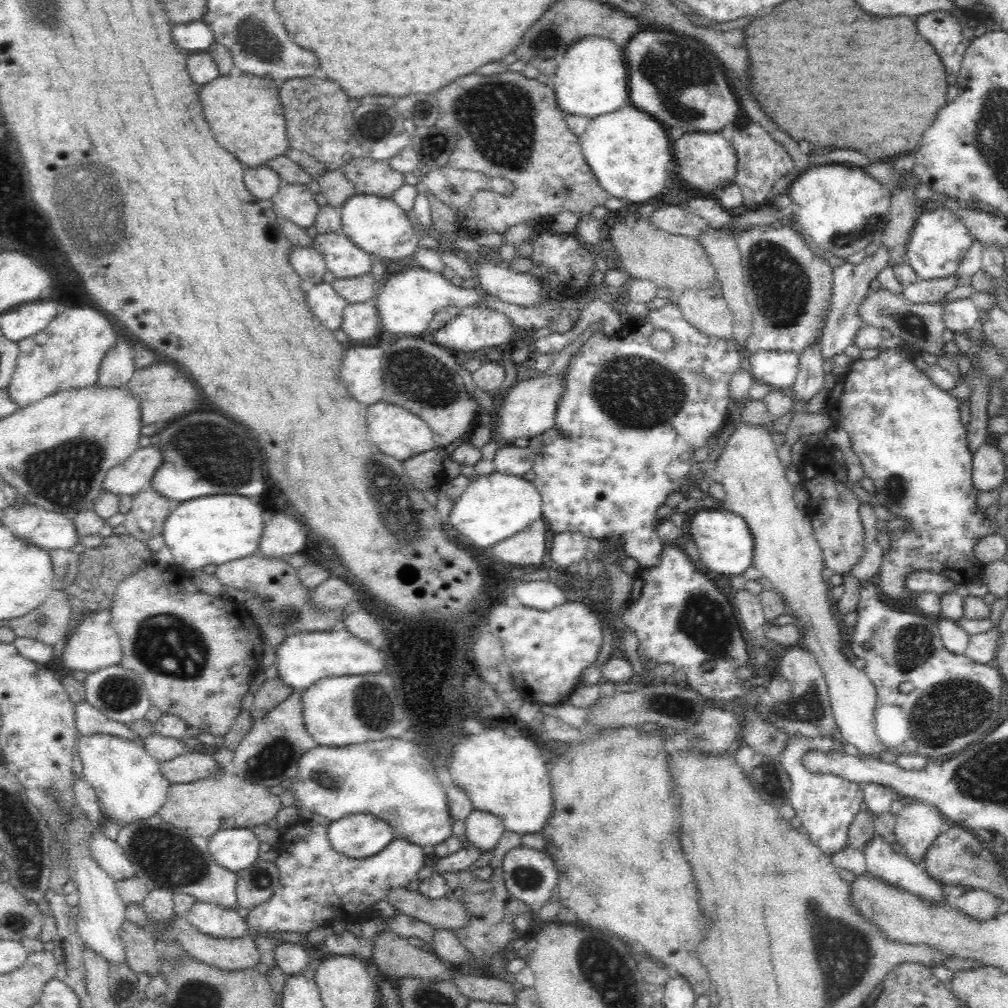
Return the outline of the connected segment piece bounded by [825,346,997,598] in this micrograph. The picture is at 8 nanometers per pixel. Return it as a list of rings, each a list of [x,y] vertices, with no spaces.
[[[899,346],[894,348],[888,348],[881,351],[875,359],[863,361],[861,359],[854,360],[847,372],[844,374],[835,376],[835,384],[828,392],[828,396],[825,402],[826,412],[836,420],[838,428],[842,428],[849,434],[852,450],[860,459],[865,477],[872,479],[876,485],[876,499],[882,502],[884,507],[888,508],[890,512],[894,513],[896,517],[902,517],[906,520],[910,520],[912,530],[907,533],[892,531],[890,534],[890,546],[892,550],[888,551],[882,559],[882,564],[879,570],[879,574],[876,576],[877,588],[881,594],[891,598],[912,598],[911,592],[906,590],[906,576],[910,575],[910,572],[914,570],[928,570],[934,573],[941,574],[953,574],[959,576],[968,568],[982,569],[982,564],[976,557],[974,557],[974,546],[978,540],[981,540],[988,534],[996,533],[996,520],[994,518],[986,518],[982,512],[979,512],[976,508],[976,500],[978,497],[977,491],[972,488],[972,468],[973,468],[973,456],[968,449],[968,439],[966,425],[960,421],[959,401],[953,391],[946,391],[938,388],[938,385],[932,383],[930,378],[926,377],[920,369],[916,368],[914,361],[912,361],[913,353],[907,349],[902,349]]]

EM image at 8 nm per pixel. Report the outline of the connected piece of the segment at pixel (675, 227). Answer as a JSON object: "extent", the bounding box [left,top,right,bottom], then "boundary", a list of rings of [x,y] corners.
{"extent":[648,206,709,239],"boundary":[[[662,206],[662,208],[654,210],[648,216],[648,219],[658,229],[692,239],[696,239],[702,230],[709,228],[704,219],[686,211],[684,208],[680,208],[680,206]]]}

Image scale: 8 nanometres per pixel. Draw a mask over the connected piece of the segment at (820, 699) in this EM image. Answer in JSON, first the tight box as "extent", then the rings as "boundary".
{"extent":[765,646,838,737],"boundary":[[[797,646],[779,647],[771,656],[779,658],[780,674],[790,681],[792,692],[791,697],[783,703],[767,701],[766,705],[769,709],[766,708],[765,719],[788,736],[792,736],[792,734],[803,734],[804,736],[827,734],[838,737],[838,727],[836,727],[834,713],[830,706],[827,683],[815,656],[810,651]]]}

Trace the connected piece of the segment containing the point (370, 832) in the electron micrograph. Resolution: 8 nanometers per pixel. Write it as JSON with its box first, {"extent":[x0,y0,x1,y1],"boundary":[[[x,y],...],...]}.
{"extent":[327,813,394,859],"boundary":[[[362,813],[331,821],[327,835],[331,847],[351,859],[374,856],[394,839],[394,832],[386,821]]]}

